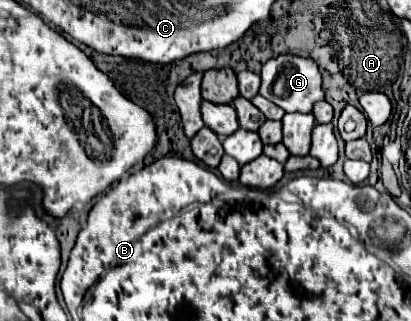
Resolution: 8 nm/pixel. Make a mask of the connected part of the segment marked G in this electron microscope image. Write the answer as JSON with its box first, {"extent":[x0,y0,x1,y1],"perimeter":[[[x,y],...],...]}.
{"extent":[260,55,324,113],"perimeter":[[[278,55],[264,63],[260,77],[262,77],[260,95],[276,103],[278,107],[282,107],[286,113],[292,113],[292,111],[310,113],[312,105],[324,99],[324,91],[320,87],[322,77],[320,77],[318,65],[312,59],[304,59],[296,55]]]}

